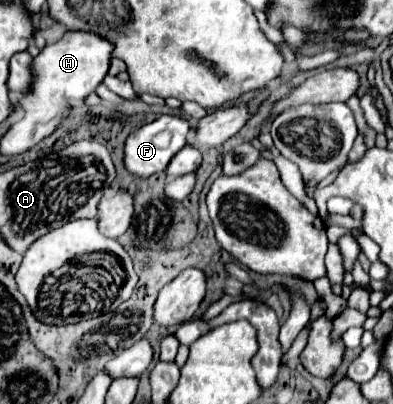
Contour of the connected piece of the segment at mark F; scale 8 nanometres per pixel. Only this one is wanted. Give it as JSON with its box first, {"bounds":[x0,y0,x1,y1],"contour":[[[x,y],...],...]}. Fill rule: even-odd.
{"bounds":[124,115,190,177],"contour":[[[170,115],[168,117],[158,117],[156,121],[142,125],[138,131],[134,131],[126,139],[126,149],[124,149],[126,169],[130,173],[138,175],[138,177],[148,177],[148,175],[164,171],[168,167],[170,159],[186,145],[188,131],[190,131],[188,121],[184,121],[180,117],[170,117]]]}

